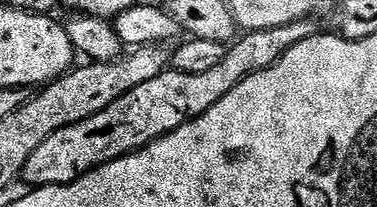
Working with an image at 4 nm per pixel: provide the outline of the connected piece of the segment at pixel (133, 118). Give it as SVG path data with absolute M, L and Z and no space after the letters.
M313 19L300 22L288 22L288 26L276 26L274 30L256 30L239 35L227 47L224 58L220 58L212 70L203 70L201 74L180 74L167 70L156 74L152 82L143 82L136 90L128 90L112 106L100 110L100 114L92 114L92 118L84 118L84 122L76 122L72 126L64 126L64 130L56 130L49 138L44 138L40 146L24 162L21 179L30 183L31 189L48 186L64 186L80 179L93 168L112 162L116 158L126 156L138 148L148 146L159 140L167 132L176 130L212 110L224 94L232 94L244 78L256 74L260 70L268 70L292 46L304 42L309 36L319 35Z

